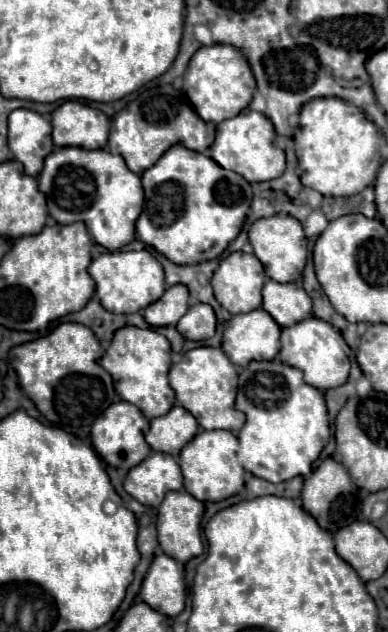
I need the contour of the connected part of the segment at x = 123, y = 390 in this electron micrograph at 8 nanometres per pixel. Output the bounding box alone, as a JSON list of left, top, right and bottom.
[100,326,174,418]

